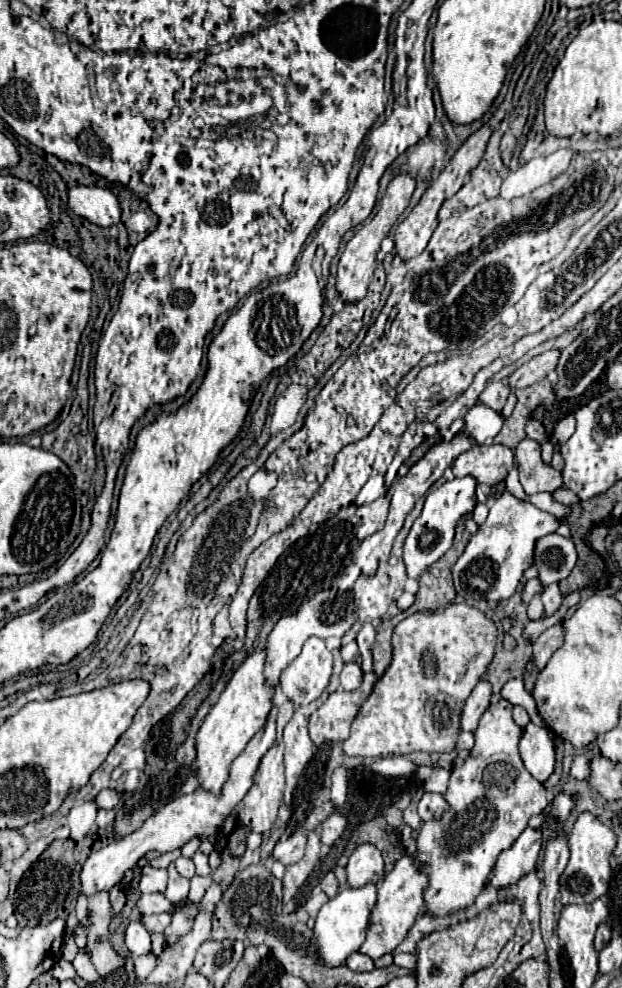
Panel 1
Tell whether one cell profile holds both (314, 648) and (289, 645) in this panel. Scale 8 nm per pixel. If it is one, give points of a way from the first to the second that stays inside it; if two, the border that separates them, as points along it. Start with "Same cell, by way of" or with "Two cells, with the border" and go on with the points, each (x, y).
Two cells, with the border (278, 686), (282, 670), (294, 658), (299, 656), (306, 640), (312, 636), (320, 638)

